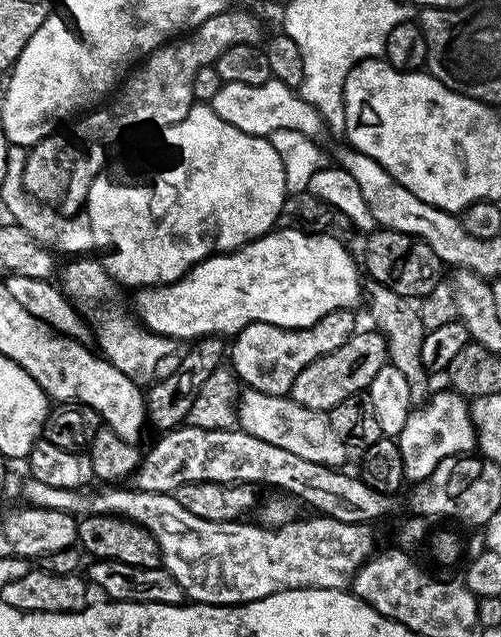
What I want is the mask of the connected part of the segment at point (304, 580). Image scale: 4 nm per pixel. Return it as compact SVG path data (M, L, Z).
M27 478L24 479L25 482L23 484L23 496L28 505L32 508L48 508L49 510L61 510L62 512L69 512L72 516L76 518L82 518L85 516L124 516L126 520L131 520L135 524L139 524L145 530L149 530L149 534L153 534L153 538L157 542L157 546L159 547L159 558L162 564L162 567L167 568L169 570L169 574L173 574L173 578L177 578L177 582L181 582L181 586L183 587L186 599L188 601L194 602L196 604L248 604L249 602L253 602L254 600L260 600L261 598L269 598L269 594L277 594L278 592L284 592L285 590L297 590L298 588L316 588L317 590L337 590L338 588L347 590L352 587L354 578L356 574L359 572L359 568L363 563L368 560L368 558L373 555L376 551L377 545L375 545L375 528L369 524L350 524L349 522L337 522L337 518L329 518L328 516L322 514L311 514L311 517L308 520L302 520L302 518L296 518L294 520L287 521L286 524L283 524L279 528L268 528L258 522L252 522L252 524L243 524L247 522L240 522L239 520L226 520L225 522L209 522L205 518L197 518L197 514L189 514L189 510L185 510L185 506L181 506L181 502L177 502L175 500L174 495L162 492L161 494L153 494L152 492L140 492L138 490L134 490L129 488L129 490L111 490L109 492L91 492L92 490L57 490L57 486L45 486L45 482L37 482L36 480Z

